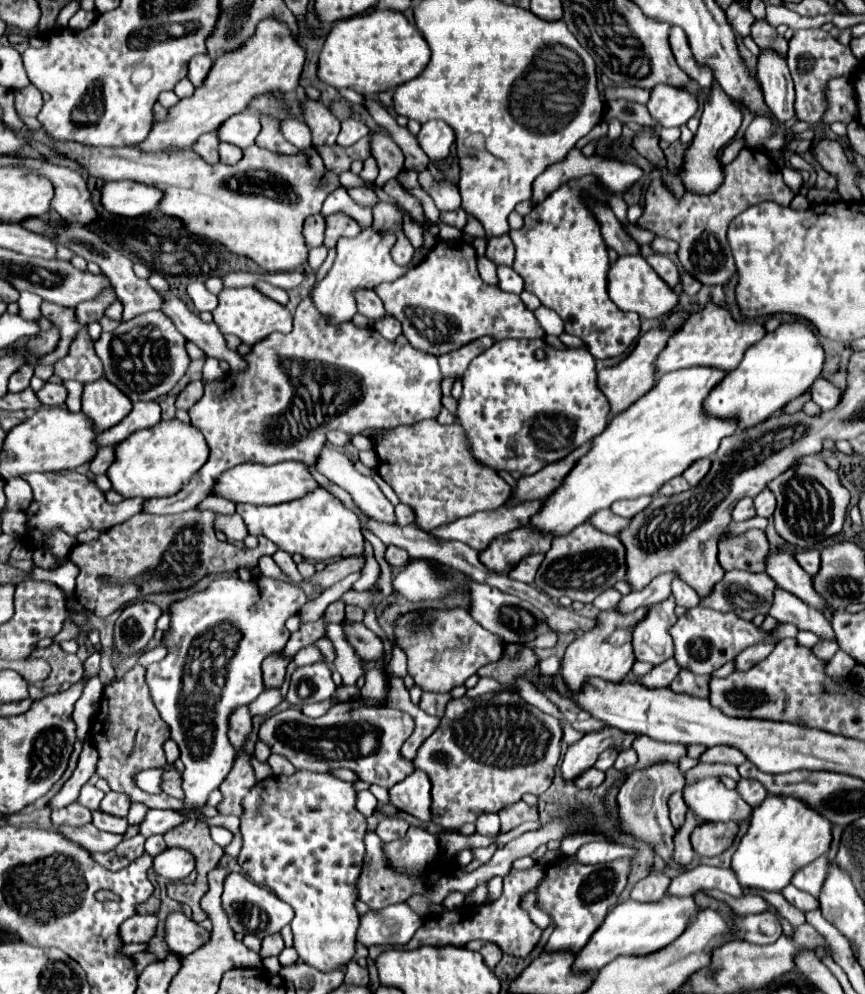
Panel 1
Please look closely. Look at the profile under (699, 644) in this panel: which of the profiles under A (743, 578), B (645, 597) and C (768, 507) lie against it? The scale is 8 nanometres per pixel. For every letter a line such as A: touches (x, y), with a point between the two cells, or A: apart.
A: touches (725, 611)
B: apart
C: apart

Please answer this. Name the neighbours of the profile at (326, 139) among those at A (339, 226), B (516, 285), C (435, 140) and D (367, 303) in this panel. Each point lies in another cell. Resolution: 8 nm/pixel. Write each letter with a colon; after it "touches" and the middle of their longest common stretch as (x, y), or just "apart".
A: apart
B: apart
C: apart
D: apart

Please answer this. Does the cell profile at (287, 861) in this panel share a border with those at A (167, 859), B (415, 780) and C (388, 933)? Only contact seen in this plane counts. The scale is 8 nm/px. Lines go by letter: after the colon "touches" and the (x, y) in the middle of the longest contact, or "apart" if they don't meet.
A: apart
B: apart
C: touches (357, 928)

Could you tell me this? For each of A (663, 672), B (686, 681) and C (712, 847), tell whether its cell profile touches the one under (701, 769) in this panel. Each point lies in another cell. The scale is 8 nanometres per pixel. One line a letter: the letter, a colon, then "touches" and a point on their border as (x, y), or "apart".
A: apart
B: apart
C: apart

